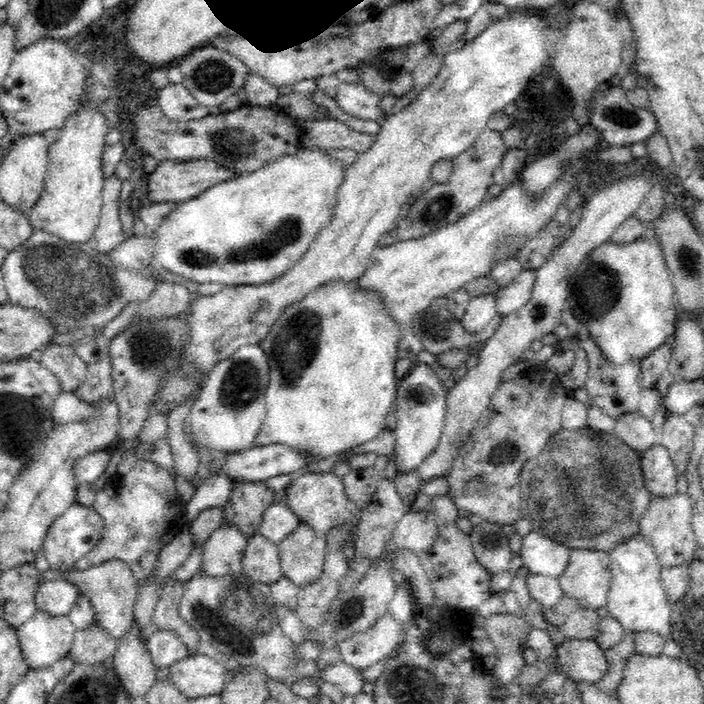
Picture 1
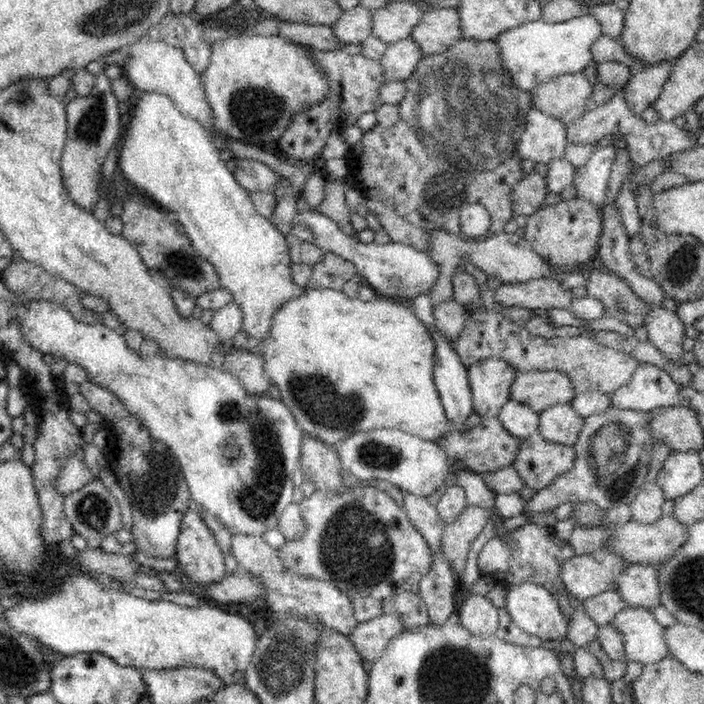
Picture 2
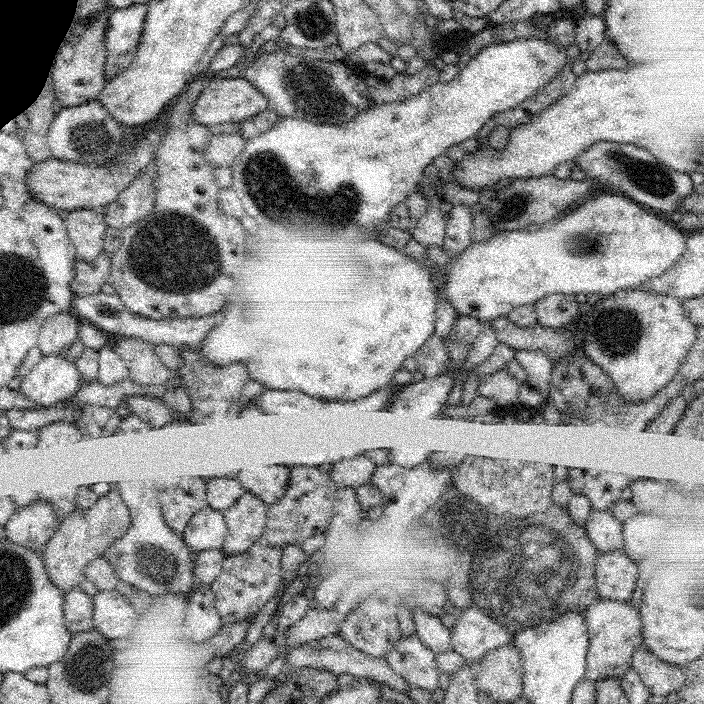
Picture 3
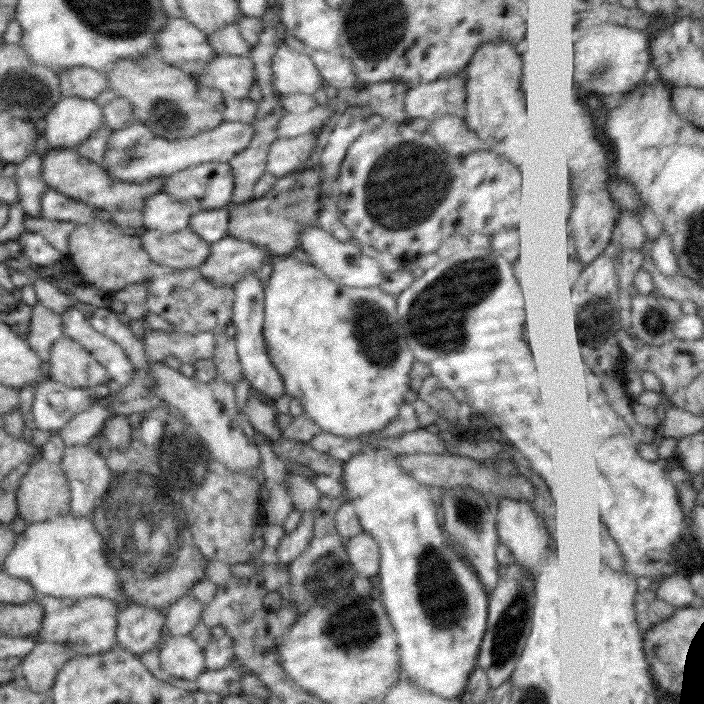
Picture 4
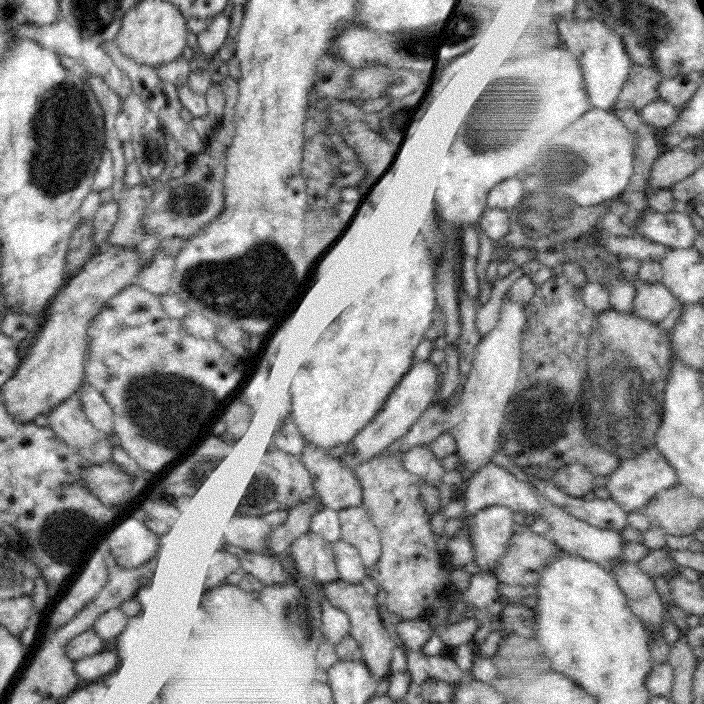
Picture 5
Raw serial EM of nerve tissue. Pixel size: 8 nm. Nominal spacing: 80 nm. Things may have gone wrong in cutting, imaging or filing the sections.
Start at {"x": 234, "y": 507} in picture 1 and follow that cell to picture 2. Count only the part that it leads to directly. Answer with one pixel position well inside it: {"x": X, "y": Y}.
{"x": 487, "y": 447}

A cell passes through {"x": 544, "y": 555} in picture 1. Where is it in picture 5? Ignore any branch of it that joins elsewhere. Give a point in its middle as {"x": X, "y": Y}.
{"x": 641, "y": 477}

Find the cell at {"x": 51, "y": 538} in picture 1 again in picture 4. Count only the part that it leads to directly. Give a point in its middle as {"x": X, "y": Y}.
{"x": 295, "y": 75}

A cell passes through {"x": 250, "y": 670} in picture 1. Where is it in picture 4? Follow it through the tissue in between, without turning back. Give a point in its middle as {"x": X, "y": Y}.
{"x": 65, "y": 171}

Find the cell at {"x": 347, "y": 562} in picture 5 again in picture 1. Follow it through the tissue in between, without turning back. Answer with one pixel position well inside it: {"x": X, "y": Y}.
{"x": 262, "y": 561}

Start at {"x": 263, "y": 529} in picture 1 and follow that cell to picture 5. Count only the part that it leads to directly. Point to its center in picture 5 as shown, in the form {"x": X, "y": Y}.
{"x": 326, "y": 524}

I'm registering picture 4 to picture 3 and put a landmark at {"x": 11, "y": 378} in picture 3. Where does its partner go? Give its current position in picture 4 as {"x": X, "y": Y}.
{"x": 290, "y": 25}

